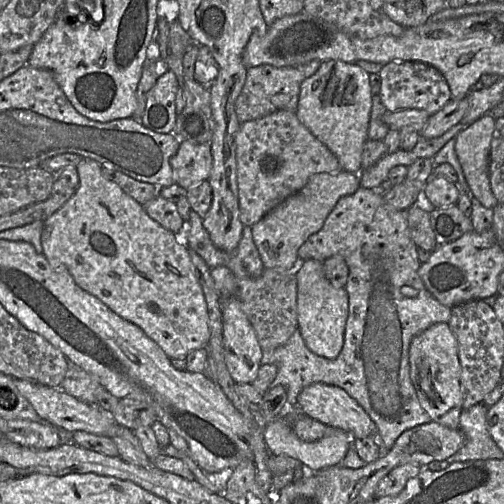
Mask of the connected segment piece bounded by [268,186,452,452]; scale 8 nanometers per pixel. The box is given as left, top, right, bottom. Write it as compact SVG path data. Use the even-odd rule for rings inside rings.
M361 186L355 193L340 198L333 210L326 218L323 227L318 232L312 234L299 248L298 267L300 267L306 260L318 260L323 262L326 259L335 255L343 256L349 267L349 276L347 279L347 283L344 286L349 296L349 314L345 326L343 348L340 354L335 359L327 359L318 356L309 350L304 342L304 339L299 329L297 329L289 338L289 340L285 344L274 349L276 350L276 352L269 357L268 364L273 364L278 368L276 377L272 381L270 388L274 388L278 385L282 385L286 388L288 408L298 408L297 398L299 393L302 391L302 389L311 384L324 383L343 389L350 397L358 402L358 404L366 411L366 413L375 423L377 440L380 443L383 452L385 452L393 447L398 437L405 431L432 421L429 415L420 405L416 390L410 378L409 347L412 339L427 328L429 328L431 325L441 322L448 323L451 317L452 308L441 304L425 287L422 279L419 276L418 270L421 266L421 262L418 256L418 247L410 237L407 221L407 210L396 210L388 205L383 199L382 191L378 189L364 188Z

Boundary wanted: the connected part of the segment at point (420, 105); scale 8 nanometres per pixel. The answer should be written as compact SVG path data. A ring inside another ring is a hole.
M390 61L382 66L379 77L380 99L389 112L403 109L422 109L432 115L451 99L451 91L444 76L435 67L423 62Z

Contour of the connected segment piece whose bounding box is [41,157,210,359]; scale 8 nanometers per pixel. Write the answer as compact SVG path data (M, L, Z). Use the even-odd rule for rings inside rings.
M84 158L76 166L79 174L79 185L70 199L55 213L43 222L41 233L42 254L50 261L62 263L76 284L86 292L98 298L115 314L138 326L154 342L156 342L170 359L185 359L187 354L196 349L205 349L210 339L208 310L205 296L191 263L188 247L174 233L163 228L151 219L143 206L127 195L117 184L106 179L101 165L95 160Z

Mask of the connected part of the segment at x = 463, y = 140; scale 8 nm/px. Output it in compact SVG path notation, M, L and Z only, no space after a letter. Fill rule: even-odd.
M486 114L466 125L455 137L455 152L470 192L483 206L492 209L498 205L489 176L494 129L494 117Z

